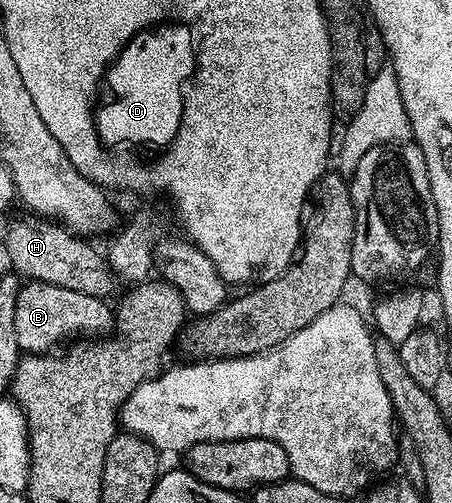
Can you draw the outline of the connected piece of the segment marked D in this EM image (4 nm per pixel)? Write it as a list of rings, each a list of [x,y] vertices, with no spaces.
[[[163,23],[153,26],[149,29],[142,30],[141,33],[135,35],[135,37],[129,41],[122,48],[121,53],[118,54],[118,58],[114,60],[113,65],[106,71],[104,78],[105,88],[110,88],[109,92],[114,97],[114,103],[111,104],[106,99],[106,113],[100,111],[100,115],[97,118],[98,122],[98,140],[103,145],[119,141],[121,143],[122,137],[130,137],[130,141],[166,141],[166,137],[170,137],[170,133],[174,133],[174,121],[178,121],[178,81],[182,81],[182,77],[186,77],[186,73],[194,73],[194,66],[196,64],[196,46],[194,43],[194,37],[190,34],[190,28],[187,25],[181,23]]]

